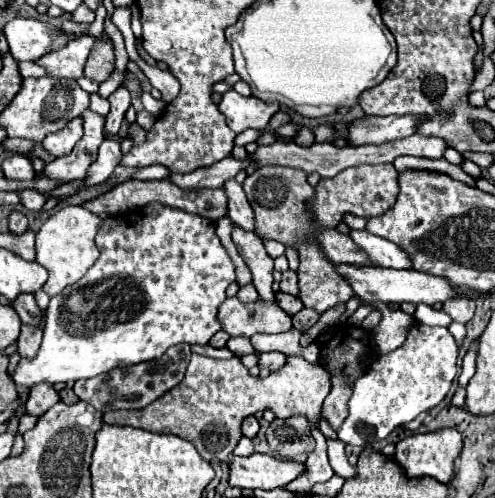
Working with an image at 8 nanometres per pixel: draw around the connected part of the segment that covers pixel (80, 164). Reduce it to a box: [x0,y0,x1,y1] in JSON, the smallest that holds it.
[36,109,104,183]

